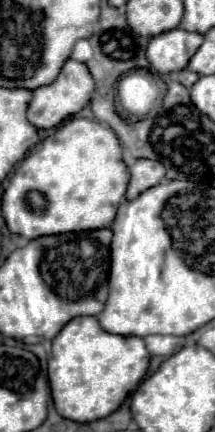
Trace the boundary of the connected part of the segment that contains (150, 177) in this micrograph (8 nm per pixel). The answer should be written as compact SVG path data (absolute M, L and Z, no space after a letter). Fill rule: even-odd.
M138 159L136 165L130 169L132 179L128 183L126 199L136 199L144 189L150 189L152 185L158 185L164 179L164 165L160 161L150 159Z

